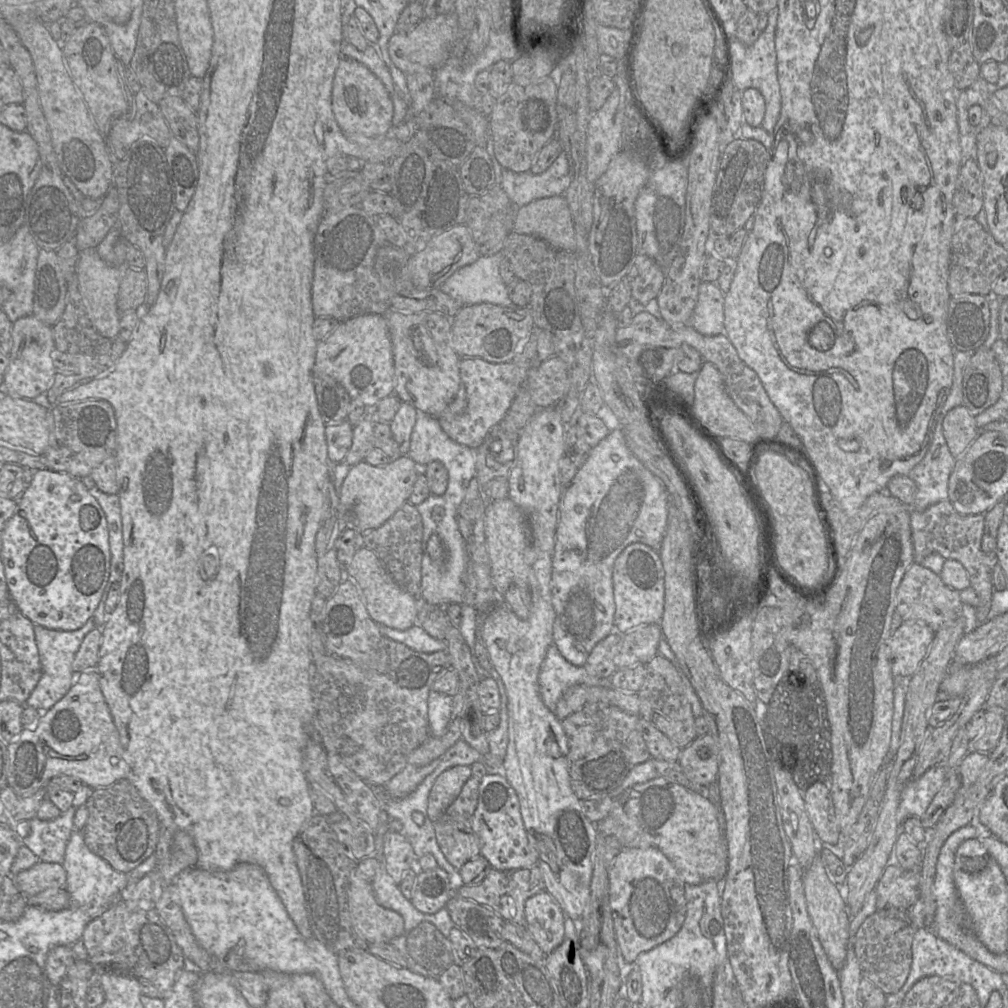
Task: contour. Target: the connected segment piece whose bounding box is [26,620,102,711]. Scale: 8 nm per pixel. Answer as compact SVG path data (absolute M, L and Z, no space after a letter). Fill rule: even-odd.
M89 620L80 629L73 631L53 630L40 625L34 625L35 640L42 666L42 675L38 684L28 697L26 705L30 705L41 711L46 711L52 708L66 695L76 679L76 673L72 669L76 652L85 635L91 630L101 627L102 626L97 626L93 620Z

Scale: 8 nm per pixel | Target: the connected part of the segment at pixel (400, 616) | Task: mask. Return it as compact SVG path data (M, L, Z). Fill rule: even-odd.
M365 546L362 547L355 553L351 562L343 567L349 578L354 578L364 598L367 611L377 624L398 630L405 630L416 625L417 600L394 581L374 551Z

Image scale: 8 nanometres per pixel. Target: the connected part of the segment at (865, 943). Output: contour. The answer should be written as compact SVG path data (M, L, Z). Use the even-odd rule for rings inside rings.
M877 910L863 921L854 937L849 937L862 976L886 995L898 992L907 981L912 964L912 933L912 924L901 917L900 912Z

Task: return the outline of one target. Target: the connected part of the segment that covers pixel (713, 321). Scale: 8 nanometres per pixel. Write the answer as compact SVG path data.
M702 281L690 325L706 336L725 333L724 301L725 294L716 282Z

